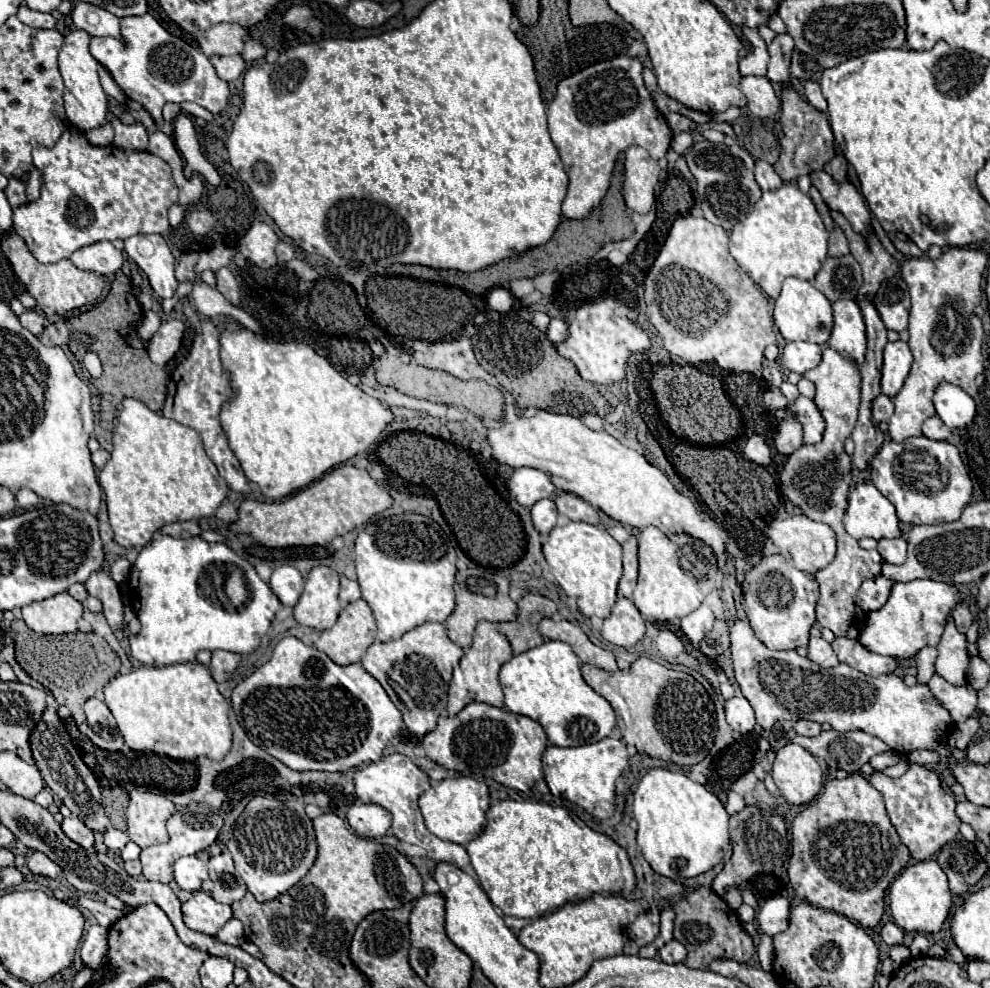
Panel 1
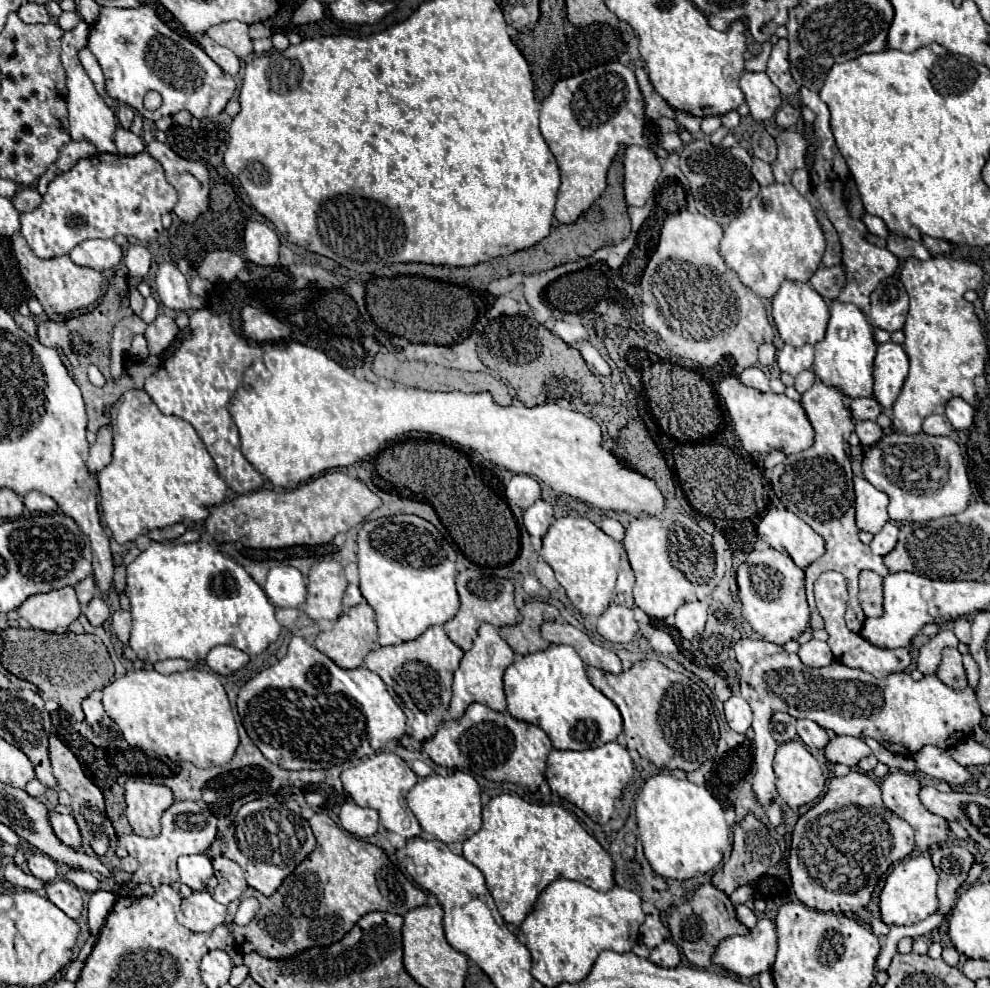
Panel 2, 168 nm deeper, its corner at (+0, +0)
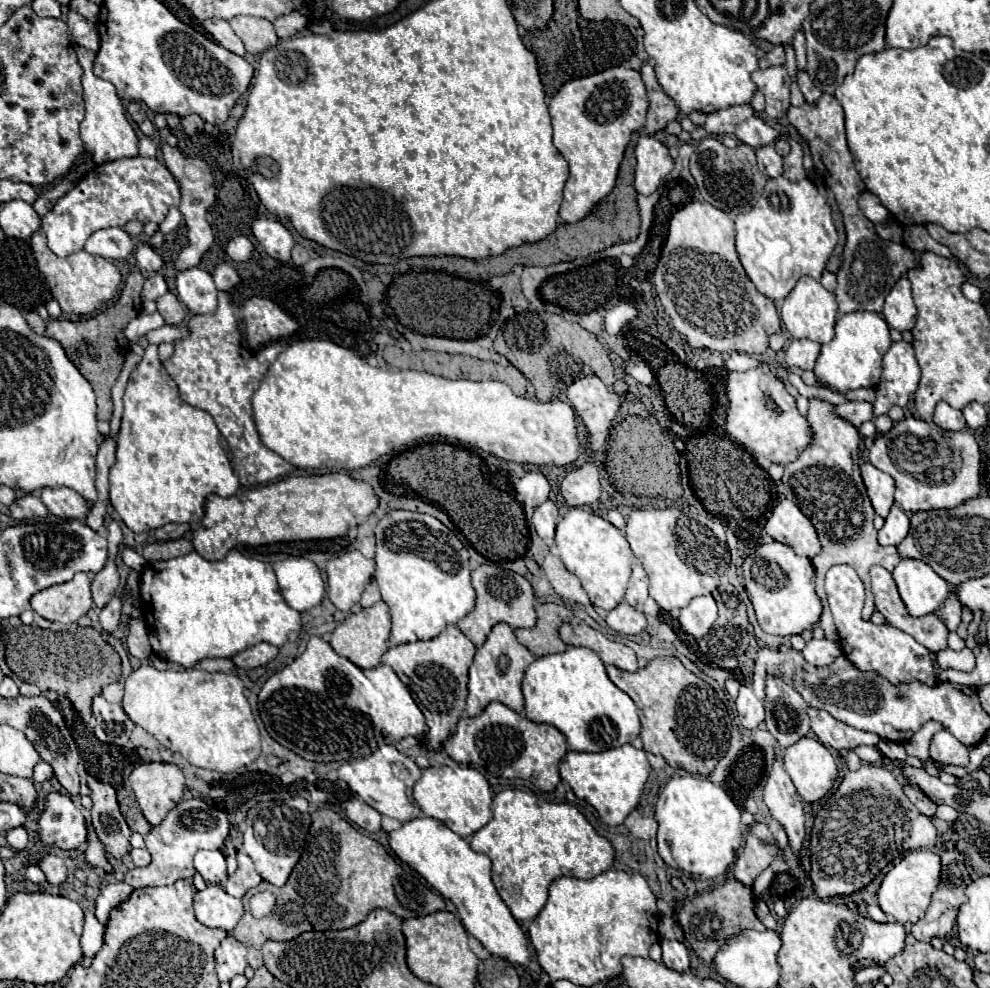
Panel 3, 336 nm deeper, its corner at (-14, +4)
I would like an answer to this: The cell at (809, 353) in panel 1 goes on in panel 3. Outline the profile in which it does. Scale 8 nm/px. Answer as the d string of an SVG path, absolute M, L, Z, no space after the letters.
M792 339L792 343L786 347L784 353L788 367L796 365L800 369L812 369L820 353L820 345L808 339Z

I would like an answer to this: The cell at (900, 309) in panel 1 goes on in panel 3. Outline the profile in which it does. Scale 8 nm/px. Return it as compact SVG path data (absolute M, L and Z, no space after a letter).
M900 277L900 281L888 293L882 315L886 323L896 331L910 331L914 327L916 307L912 301L912 287L906 277Z

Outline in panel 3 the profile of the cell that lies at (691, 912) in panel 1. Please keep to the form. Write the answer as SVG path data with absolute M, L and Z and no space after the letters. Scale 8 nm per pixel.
M734 879L726 881L722 887L716 887L708 893L698 895L692 901L686 901L678 913L678 923L684 931L686 941L692 947L692 951L706 963L712 961L714 953L724 945L724 941L728 937L732 937L744 929L756 929L756 931L766 929L762 925L762 921L756 917L756 893L750 887L746 887Z

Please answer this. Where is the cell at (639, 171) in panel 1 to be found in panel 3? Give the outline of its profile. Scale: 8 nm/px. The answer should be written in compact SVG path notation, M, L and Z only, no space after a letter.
M640 135L636 143L636 161L634 187L640 195L652 195L662 177L666 177L674 167L668 147L650 135Z

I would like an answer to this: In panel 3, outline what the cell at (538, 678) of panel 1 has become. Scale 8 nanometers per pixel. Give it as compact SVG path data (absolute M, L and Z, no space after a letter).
M568 647L564 653L538 657L526 669L522 693L526 699L526 717L534 723L558 727L570 751L608 751L632 743L640 733L638 707L608 679L602 659L586 647Z

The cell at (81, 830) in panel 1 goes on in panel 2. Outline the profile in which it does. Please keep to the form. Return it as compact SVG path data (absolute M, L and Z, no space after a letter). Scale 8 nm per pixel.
M52 813L50 815L50 823L52 823L52 829L54 833L58 835L58 839L74 849L80 849L80 843L82 843L82 835L80 835L80 829L74 821L72 815L60 815L60 813Z

